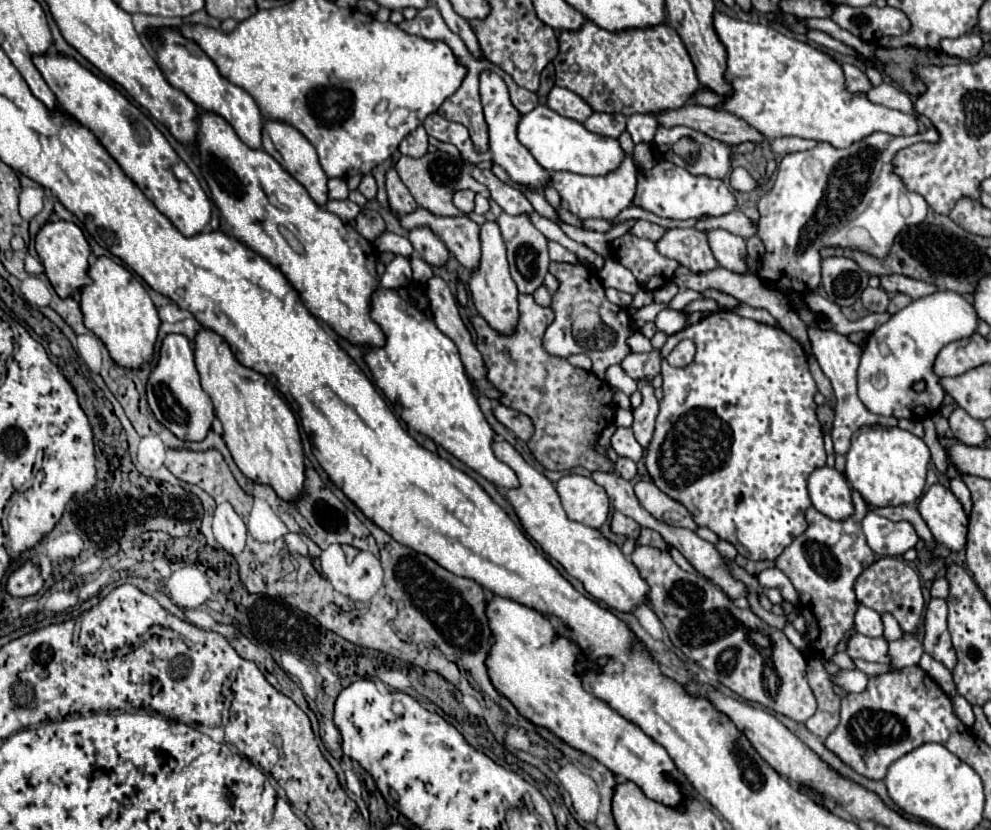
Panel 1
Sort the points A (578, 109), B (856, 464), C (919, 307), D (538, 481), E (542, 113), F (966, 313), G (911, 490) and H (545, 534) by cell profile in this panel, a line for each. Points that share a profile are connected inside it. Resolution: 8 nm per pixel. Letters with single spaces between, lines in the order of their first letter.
A
B G
C F
D H
E

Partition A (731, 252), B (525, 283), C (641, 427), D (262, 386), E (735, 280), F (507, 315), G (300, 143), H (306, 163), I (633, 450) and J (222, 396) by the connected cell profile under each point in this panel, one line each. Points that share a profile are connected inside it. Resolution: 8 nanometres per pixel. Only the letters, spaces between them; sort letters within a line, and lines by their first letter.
A
B
C
D J
E
F
G H
I

